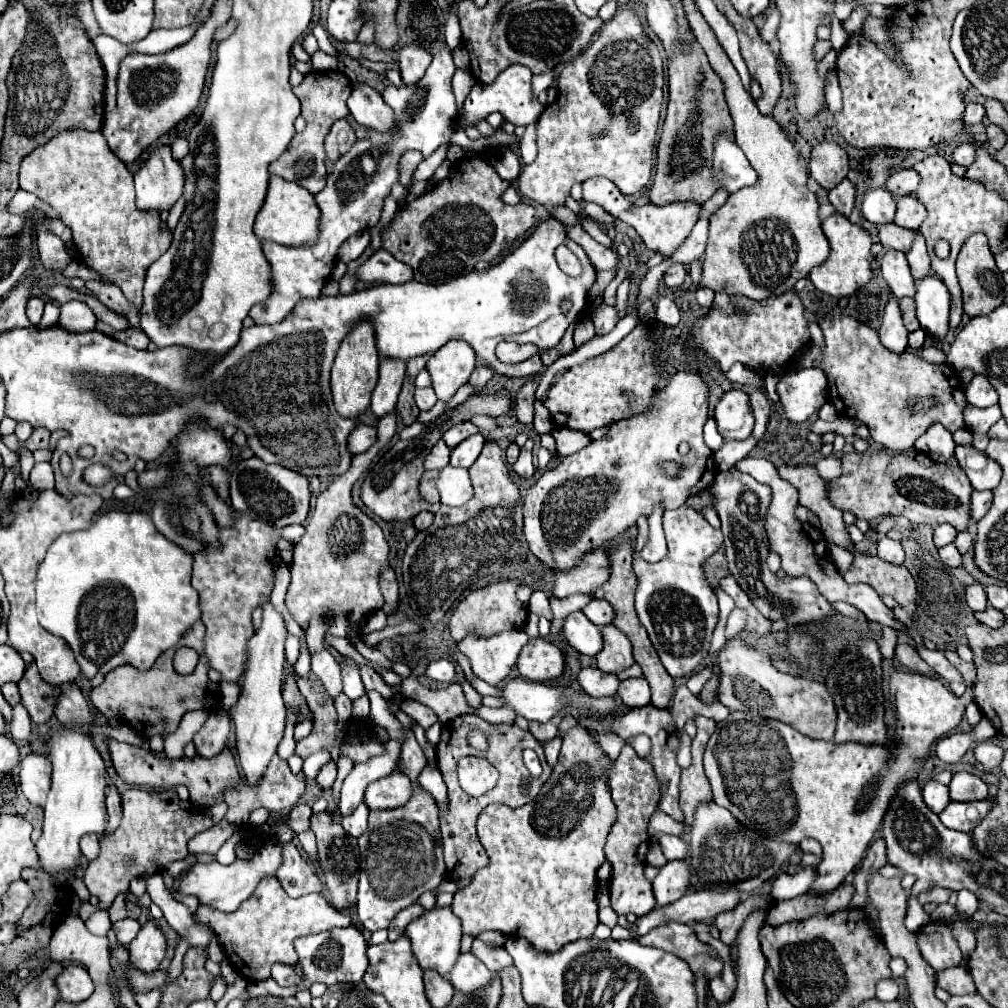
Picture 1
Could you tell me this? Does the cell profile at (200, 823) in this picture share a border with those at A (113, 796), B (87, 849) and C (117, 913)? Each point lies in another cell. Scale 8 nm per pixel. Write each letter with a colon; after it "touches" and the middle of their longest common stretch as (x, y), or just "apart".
A: touches (121, 815)
B: touches (99, 849)
C: touches (116, 896)

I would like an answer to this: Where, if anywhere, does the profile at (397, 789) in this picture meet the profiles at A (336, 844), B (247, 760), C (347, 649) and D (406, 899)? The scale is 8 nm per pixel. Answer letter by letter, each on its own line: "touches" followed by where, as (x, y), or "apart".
A: apart
B: apart
C: apart
D: touches (406, 801)

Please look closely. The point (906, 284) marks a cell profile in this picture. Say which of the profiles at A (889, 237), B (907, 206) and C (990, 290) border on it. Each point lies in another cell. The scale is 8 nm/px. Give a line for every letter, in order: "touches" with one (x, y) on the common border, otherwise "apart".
A: touches (896, 250)
B: apart
C: apart

